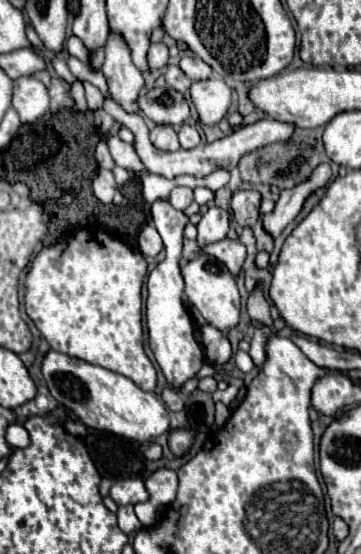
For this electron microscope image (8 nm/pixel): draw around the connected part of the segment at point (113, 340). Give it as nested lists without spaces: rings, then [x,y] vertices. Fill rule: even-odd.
[[[91,226],[91,228],[77,228],[77,232],[55,244],[55,246],[49,246],[49,248],[43,248],[39,252],[39,256],[33,260],[31,264],[31,270],[27,274],[27,294],[25,294],[25,310],[27,310],[27,316],[33,320],[33,324],[37,326],[37,330],[43,334],[43,338],[51,344],[51,348],[55,352],[61,352],[61,354],[67,354],[67,356],[75,356],[75,358],[81,358],[89,364],[95,364],[95,366],[101,366],[101,368],[107,368],[107,370],[113,370],[117,374],[123,374],[127,378],[131,378],[141,390],[147,390],[147,392],[153,392],[155,386],[157,386],[157,370],[155,366],[151,364],[151,360],[147,358],[145,350],[143,350],[143,326],[141,326],[141,284],[143,284],[143,278],[147,274],[147,262],[143,260],[141,254],[135,254],[131,252],[131,248],[121,240],[121,238],[101,229],[99,232],[97,227]]]

